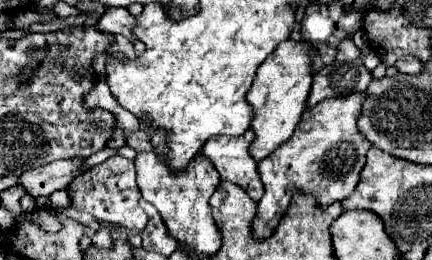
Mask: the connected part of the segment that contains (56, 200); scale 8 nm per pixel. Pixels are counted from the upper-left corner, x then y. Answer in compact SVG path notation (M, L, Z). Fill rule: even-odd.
M57 190L50 195L50 206L55 209L66 208L70 200L66 190Z

